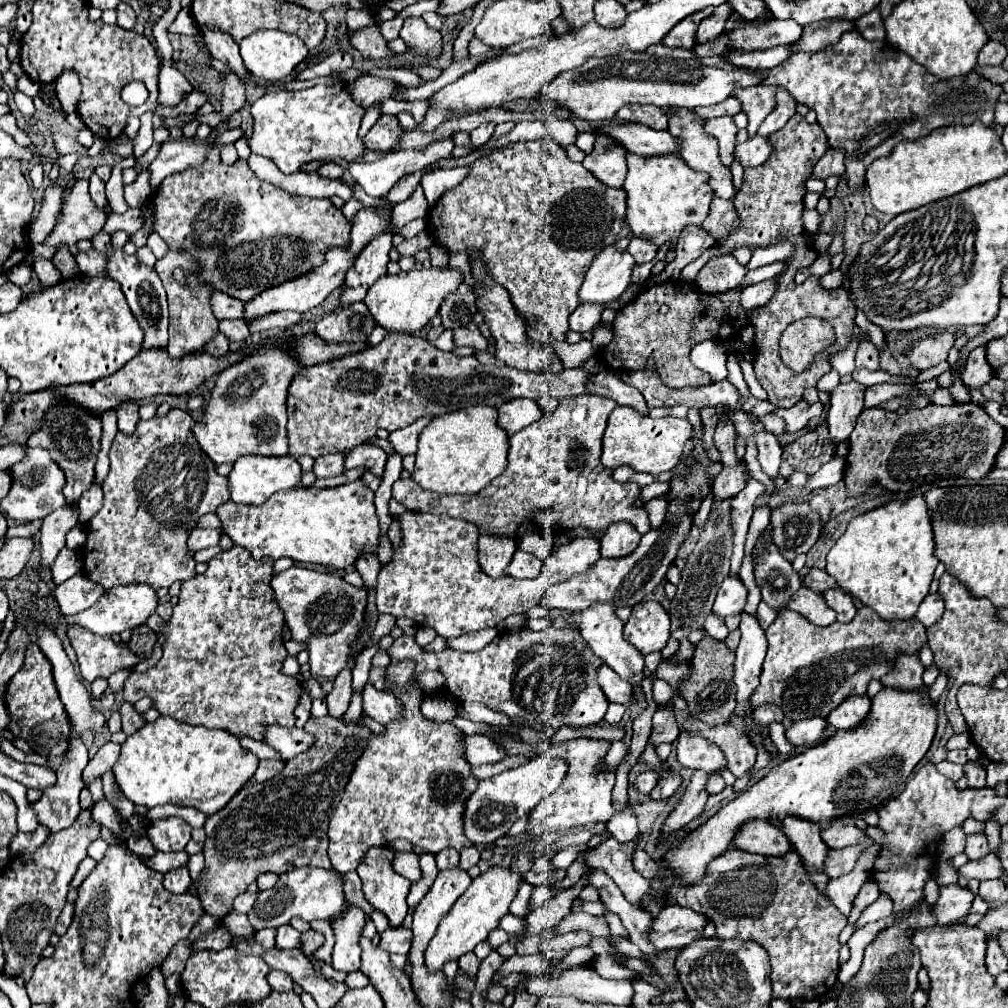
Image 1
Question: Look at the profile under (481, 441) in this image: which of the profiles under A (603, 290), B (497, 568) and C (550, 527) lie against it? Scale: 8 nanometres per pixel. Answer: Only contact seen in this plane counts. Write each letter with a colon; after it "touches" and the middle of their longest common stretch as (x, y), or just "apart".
A: apart
B: apart
C: touches (467, 493)

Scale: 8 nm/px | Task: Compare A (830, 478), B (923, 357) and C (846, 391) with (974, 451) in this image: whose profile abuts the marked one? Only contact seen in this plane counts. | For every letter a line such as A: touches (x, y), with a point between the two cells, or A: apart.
A: touches (843, 469)
B: apart
C: touches (855, 424)

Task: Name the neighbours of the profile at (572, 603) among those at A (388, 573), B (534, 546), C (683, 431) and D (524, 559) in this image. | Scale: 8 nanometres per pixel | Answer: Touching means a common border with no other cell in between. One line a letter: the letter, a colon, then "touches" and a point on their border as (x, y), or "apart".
A: touches (567, 578)
B: apart
C: touches (685, 442)
D: apart

